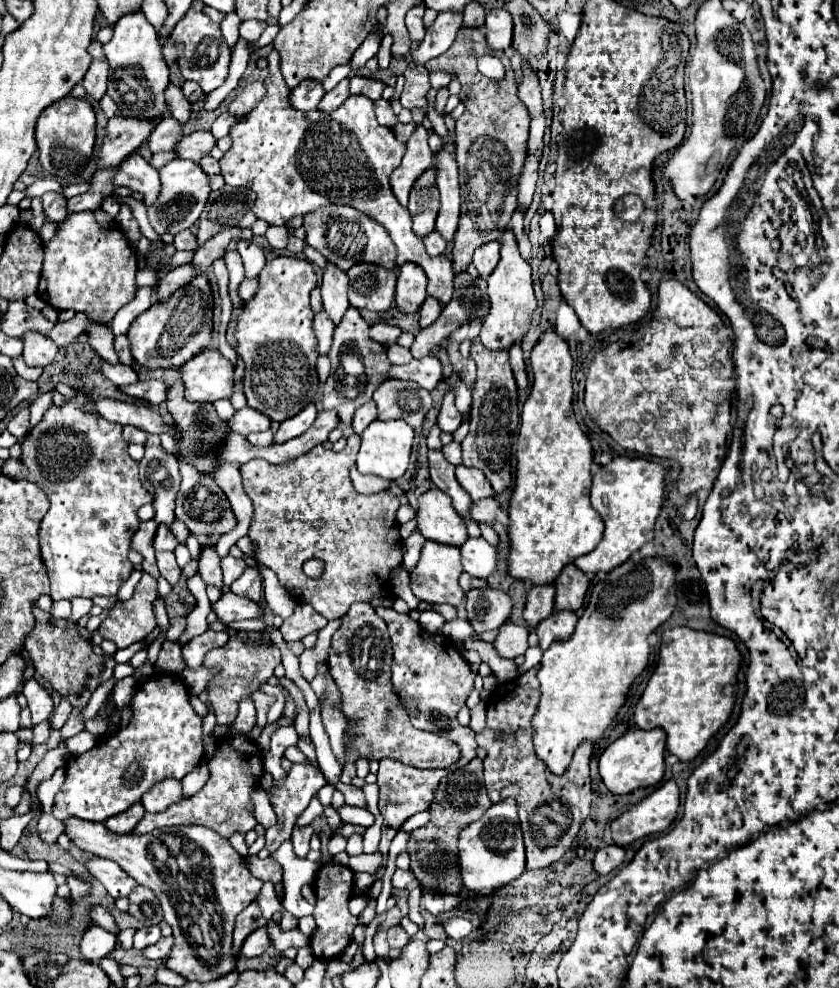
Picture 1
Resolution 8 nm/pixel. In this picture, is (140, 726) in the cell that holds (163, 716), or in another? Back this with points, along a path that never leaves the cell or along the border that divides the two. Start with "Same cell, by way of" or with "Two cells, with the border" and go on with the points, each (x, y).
Same cell, by way of (149, 713)

